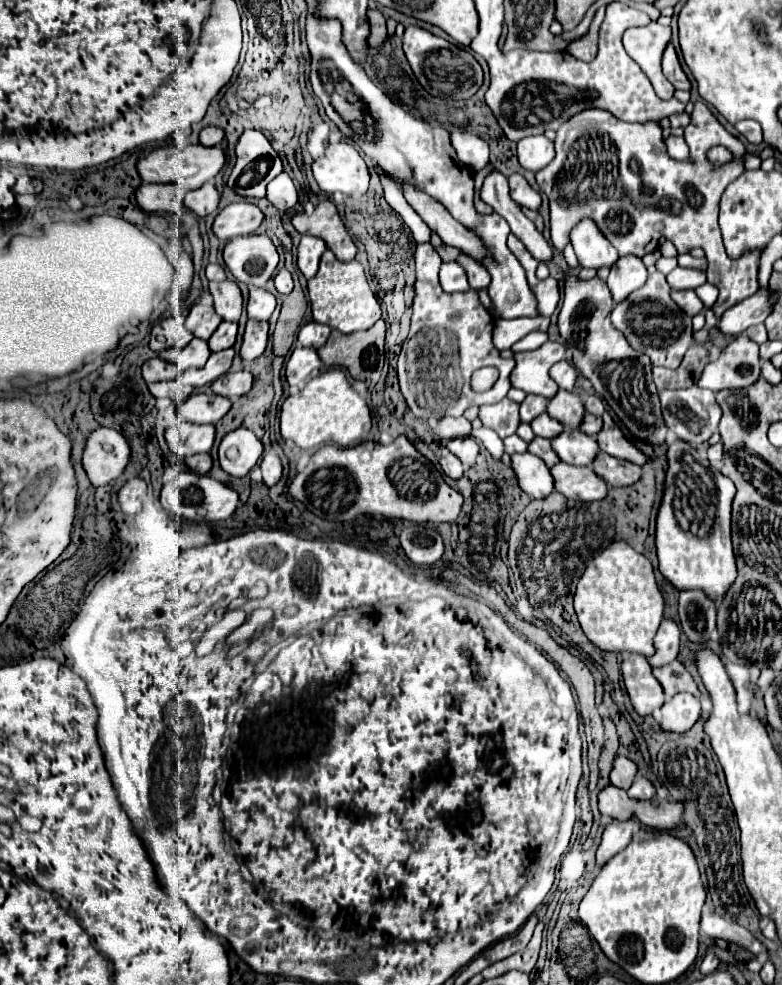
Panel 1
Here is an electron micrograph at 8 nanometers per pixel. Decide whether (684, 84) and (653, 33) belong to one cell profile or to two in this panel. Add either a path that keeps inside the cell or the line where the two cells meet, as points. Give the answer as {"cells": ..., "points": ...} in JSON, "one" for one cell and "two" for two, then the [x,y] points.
{"cells":"two","points":[[671,43],[667,45],[666,51],[663,53],[662,68],[664,76],[666,76],[666,78],[674,85],[675,91]]}

